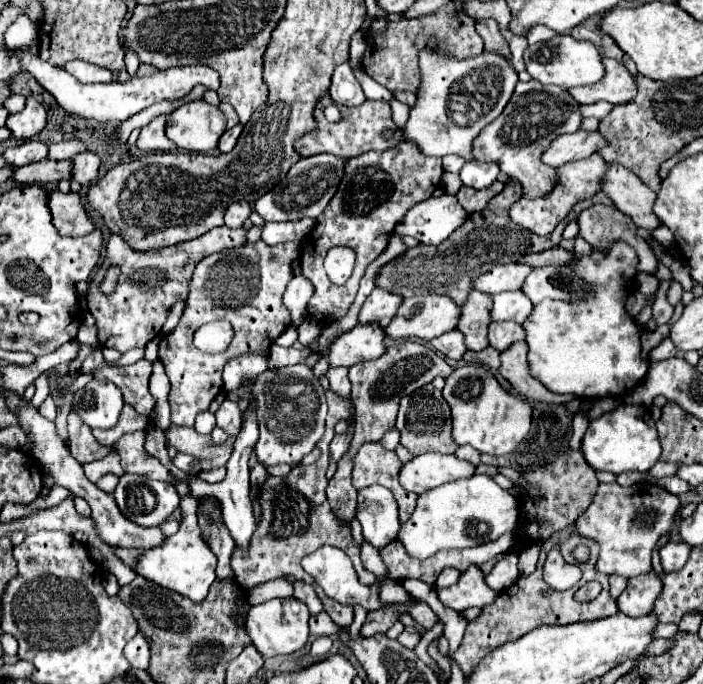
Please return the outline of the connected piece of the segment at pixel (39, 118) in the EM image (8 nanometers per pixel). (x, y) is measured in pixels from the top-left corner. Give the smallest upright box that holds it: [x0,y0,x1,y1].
[6,98,46,140]

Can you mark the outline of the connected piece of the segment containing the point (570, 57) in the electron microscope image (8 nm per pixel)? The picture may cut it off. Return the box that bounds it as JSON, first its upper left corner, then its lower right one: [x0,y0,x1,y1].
[524,34,604,88]

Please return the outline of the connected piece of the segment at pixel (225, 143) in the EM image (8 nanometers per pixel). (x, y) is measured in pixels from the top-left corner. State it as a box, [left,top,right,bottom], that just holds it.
[218,124,242,152]

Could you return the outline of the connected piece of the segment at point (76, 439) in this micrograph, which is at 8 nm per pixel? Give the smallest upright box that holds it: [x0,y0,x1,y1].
[68,410,110,464]

